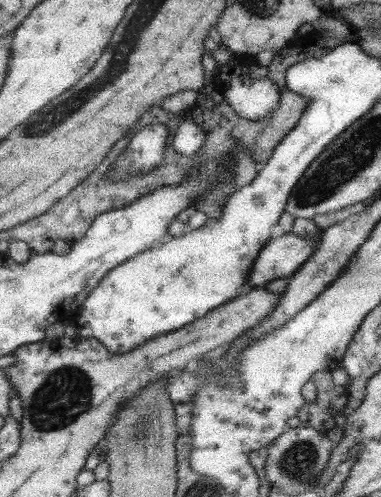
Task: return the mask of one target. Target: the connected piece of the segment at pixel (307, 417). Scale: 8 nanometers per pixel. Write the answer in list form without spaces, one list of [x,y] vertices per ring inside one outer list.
[[[315,371],[310,376],[310,381],[316,387],[316,398],[298,410],[299,425],[313,427],[316,431],[325,433],[335,426],[331,411],[333,409],[344,411],[347,400],[345,389],[332,383],[330,371]]]

